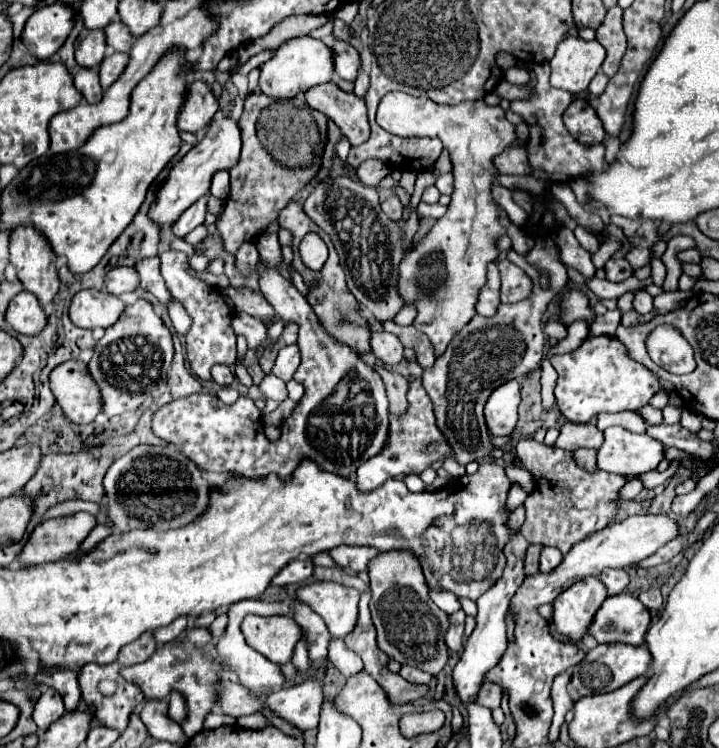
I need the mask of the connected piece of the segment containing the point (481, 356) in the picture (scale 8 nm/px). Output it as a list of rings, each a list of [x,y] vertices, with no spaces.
[[[537,239],[537,245],[527,257],[519,255],[515,249],[509,249],[507,259],[519,265],[531,277],[531,283],[533,283],[533,277],[539,277],[535,267],[547,269],[551,275],[551,287],[543,291],[539,287],[539,281],[535,281],[533,291],[527,299],[519,303],[499,305],[497,315],[493,317],[475,315],[471,323],[467,323],[465,329],[461,329],[451,339],[451,345],[447,347],[447,351],[439,355],[431,367],[423,369],[423,387],[427,389],[433,401],[437,425],[447,437],[455,459],[463,465],[485,457],[501,457],[501,451],[493,447],[489,431],[485,427],[483,405],[495,387],[535,371],[535,367],[543,359],[543,347],[545,347],[543,313],[549,301],[557,293],[561,293],[567,283],[565,265],[561,263],[559,249],[551,239],[547,241]]]

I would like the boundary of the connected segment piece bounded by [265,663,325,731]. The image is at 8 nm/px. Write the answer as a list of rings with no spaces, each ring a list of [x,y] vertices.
[[[325,663],[319,665],[303,683],[287,687],[283,691],[273,691],[265,697],[265,703],[297,729],[315,729],[323,705],[323,679]]]

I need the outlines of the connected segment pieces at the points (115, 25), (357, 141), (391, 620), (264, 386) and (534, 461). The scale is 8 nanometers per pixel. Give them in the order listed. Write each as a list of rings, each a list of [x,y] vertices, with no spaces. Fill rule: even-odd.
[[[119,19],[111,21],[103,31],[105,31],[107,43],[109,43],[115,51],[123,51],[123,53],[129,53],[129,51],[131,51],[131,45],[133,45],[131,31],[127,31],[127,27],[125,27]]]
[[[325,83],[311,87],[305,93],[305,101],[311,105],[311,109],[321,111],[331,121],[335,121],[341,133],[349,139],[351,147],[361,145],[369,139],[365,101],[355,97],[353,93],[341,91],[335,83]]]
[[[403,551],[379,553],[369,565],[371,579],[371,615],[377,629],[377,645],[401,665],[413,665],[421,671],[437,675],[447,663],[445,631],[449,627],[447,613],[431,599],[423,577],[423,569],[415,555]]]
[[[267,375],[261,385],[259,385],[261,393],[265,399],[277,399],[277,401],[285,401],[287,399],[287,387],[285,387],[285,381],[281,381],[279,377],[275,375]]]
[[[521,439],[517,441],[515,449],[523,469],[535,477],[535,489],[523,503],[527,519],[521,527],[521,533],[529,543],[557,547],[559,551],[567,553],[577,541],[613,523],[619,511],[617,505],[621,503],[619,491],[627,483],[623,475],[587,471],[575,463],[571,451],[541,445],[535,439]]]

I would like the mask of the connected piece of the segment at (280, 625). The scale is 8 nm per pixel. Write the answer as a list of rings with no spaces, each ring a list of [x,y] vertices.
[[[247,615],[241,623],[247,643],[269,661],[283,667],[301,639],[301,627],[293,617],[259,617]]]

